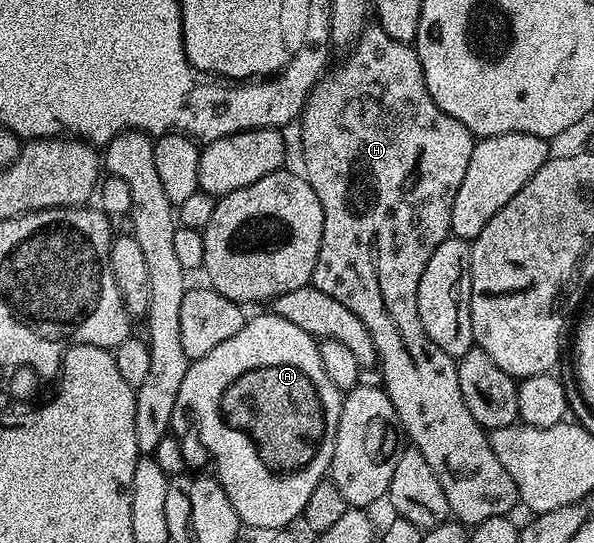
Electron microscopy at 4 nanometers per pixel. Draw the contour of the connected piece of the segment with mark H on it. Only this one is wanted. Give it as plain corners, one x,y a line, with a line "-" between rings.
368,26
365,27
364,32
356,39
355,44
345,56
348,57
343,57
339,61
344,70
333,67
331,72
336,76
336,80
330,78
332,82
326,82
326,74
320,77
318,83
312,88
314,98
308,98
304,111
298,117
300,148
304,151
302,172
310,182
314,194
318,194
318,202
322,202
322,214
324,215
322,246
318,250
318,262
314,266
311,287
322,290
322,294
330,294
330,298
335,298
337,302
342,302
342,306
346,306
346,310
350,310
350,314
358,314
358,318
362,318
366,330
370,330
370,338
374,338
378,373
380,372
381,378
384,379
382,381
383,390
398,414
400,427
407,443
418,449
422,458
426,458
426,462
430,462
430,470
434,470
434,474
438,474
438,482
442,482
442,491
446,494
449,513
465,526
481,524
486,522
486,518
507,516
511,508
518,503
514,478
510,478
506,466
502,466
502,462
498,462
498,454
494,454
488,441
488,432
481,428
478,422
474,422
474,414
470,414
470,410
466,410
462,390
458,390
456,360
438,346
434,346
434,342
430,342
430,338
418,318
418,282
422,282
422,270
426,270
426,262
430,262
430,254
434,254
434,250
438,250
440,243
448,239
452,231
450,210
454,206
454,194
458,194
458,186
462,186
462,178
466,175
466,166
470,166
470,154
474,150
476,140
472,131
466,126
462,126
462,122
458,122
458,118
450,118
450,114
446,114
446,110
442,110
432,101
430,90
426,90
422,62
412,44
403,44
390,38
390,34
386,34
378,26

